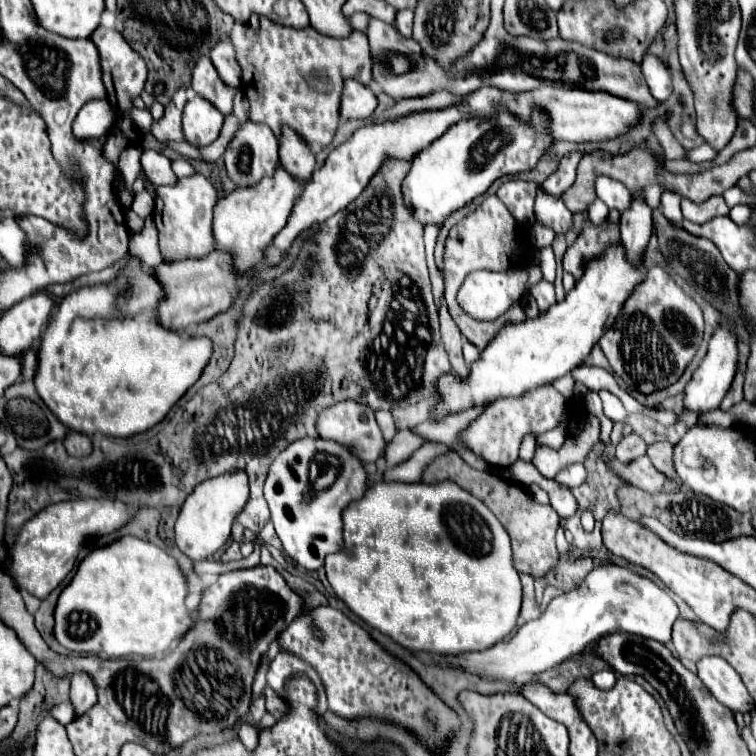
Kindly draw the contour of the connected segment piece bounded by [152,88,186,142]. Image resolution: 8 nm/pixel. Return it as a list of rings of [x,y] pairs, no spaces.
[[[178,90],[172,98],[172,102],[166,106],[166,114],[162,120],[152,124],[152,134],[162,140],[182,140],[186,142],[186,138],[182,138],[182,110],[186,104],[186,90]]]

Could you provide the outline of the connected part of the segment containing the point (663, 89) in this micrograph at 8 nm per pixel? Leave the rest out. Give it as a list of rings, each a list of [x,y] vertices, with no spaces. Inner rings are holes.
[[[646,54],[642,62],[642,72],[652,96],[656,100],[660,98],[660,102],[668,100],[668,96],[672,94],[672,74],[668,64],[654,54]]]

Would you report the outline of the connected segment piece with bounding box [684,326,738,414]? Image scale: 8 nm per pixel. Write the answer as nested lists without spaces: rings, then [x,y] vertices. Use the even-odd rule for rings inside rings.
[[[726,326],[716,328],[716,332],[710,340],[706,358],[696,368],[692,380],[688,382],[688,386],[684,390],[684,408],[690,410],[690,412],[696,412],[696,414],[716,410],[720,406],[724,394],[728,392],[730,384],[732,384],[732,378],[736,374],[736,362],[738,362],[738,356],[736,356],[736,336],[734,336],[734,332]]]

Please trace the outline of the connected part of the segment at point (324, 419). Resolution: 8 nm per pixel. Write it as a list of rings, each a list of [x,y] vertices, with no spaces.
[[[354,400],[336,402],[332,406],[326,406],[322,412],[318,412],[316,432],[320,438],[330,438],[334,442],[340,442],[342,446],[348,446],[348,450],[362,462],[376,462],[386,446],[382,430],[374,418],[374,410],[370,406],[354,402]]]

